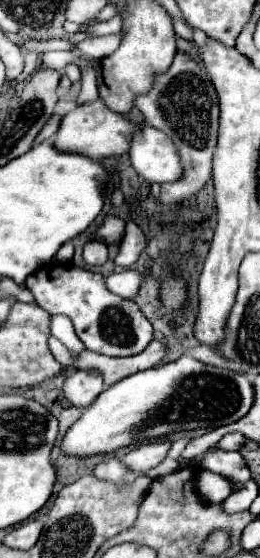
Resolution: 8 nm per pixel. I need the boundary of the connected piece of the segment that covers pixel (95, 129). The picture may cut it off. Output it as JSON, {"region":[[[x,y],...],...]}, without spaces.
{"region":[[[96,99],[90,105],[80,105],[74,111],[66,113],[60,121],[58,131],[50,137],[50,143],[62,151],[62,153],[78,153],[90,159],[110,159],[110,157],[120,157],[122,153],[128,153],[130,149],[130,139],[132,133],[142,127],[142,123],[132,123],[124,119],[122,115],[110,111],[102,99]]]}

